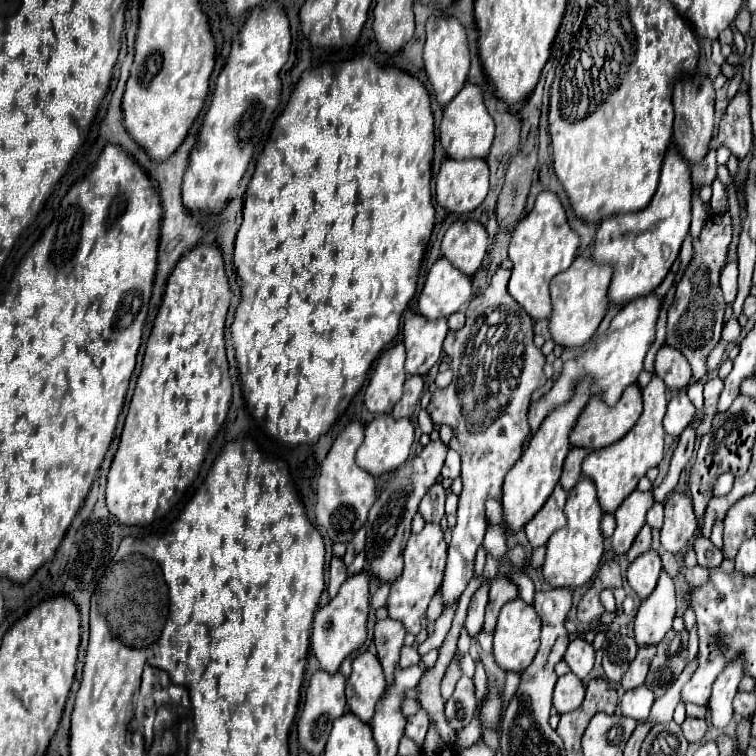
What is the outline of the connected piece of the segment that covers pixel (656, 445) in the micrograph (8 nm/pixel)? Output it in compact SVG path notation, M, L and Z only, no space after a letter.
M653 377L651 383L643 389L643 413L633 425L633 429L617 443L607 445L599 451L591 451L583 461L583 477L589 477L597 487L597 499L603 513L615 513L623 499L637 487L639 479L651 469L657 467L663 459L663 415L667 409L665 383L659 377Z

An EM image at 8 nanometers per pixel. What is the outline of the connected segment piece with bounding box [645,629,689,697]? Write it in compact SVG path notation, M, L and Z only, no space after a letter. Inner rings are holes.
M671 629L659 643L659 651L651 661L651 669L645 681L645 685L653 689L655 697L661 697L685 669L687 639L689 639L687 631L679 633Z

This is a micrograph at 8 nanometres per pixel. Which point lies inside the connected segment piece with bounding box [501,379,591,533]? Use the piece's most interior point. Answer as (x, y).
(527, 486)

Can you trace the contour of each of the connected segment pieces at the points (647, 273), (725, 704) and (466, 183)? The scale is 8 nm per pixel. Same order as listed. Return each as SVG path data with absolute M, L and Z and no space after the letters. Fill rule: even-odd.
M671 145L663 169L657 193L651 203L637 213L621 213L603 219L593 245L593 259L597 263L613 263L615 275L609 287L611 305L627 305L639 297L649 295L669 273L673 261L679 255L681 243L689 233L691 223L691 165Z
M741 659L729 663L725 671L717 677L712 685L708 707L712 723L723 729L733 719L733 697L737 693L737 685L743 679L743 663Z
M447 159L437 175L435 199L449 213L475 211L489 191L489 167L485 159Z

